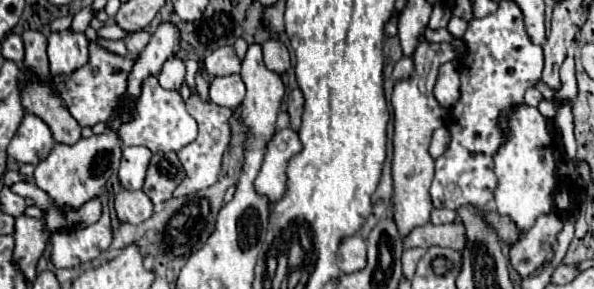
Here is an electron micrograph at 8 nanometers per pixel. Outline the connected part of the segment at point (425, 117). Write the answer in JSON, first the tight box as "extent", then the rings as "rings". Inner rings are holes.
{"extent":[392,39,458,237],"rings":[[[424,39],[420,41],[416,53],[414,53],[414,65],[416,75],[398,81],[394,85],[392,93],[392,107],[394,107],[394,157],[392,157],[392,219],[400,231],[400,237],[406,237],[414,227],[426,225],[430,221],[430,213],[434,209],[430,199],[430,183],[434,177],[434,159],[428,151],[430,137],[434,129],[444,125],[444,113],[438,101],[434,101],[432,87],[438,77],[440,65],[448,61],[456,61],[458,55],[446,55],[446,51],[440,51],[438,45],[428,45]]]}

